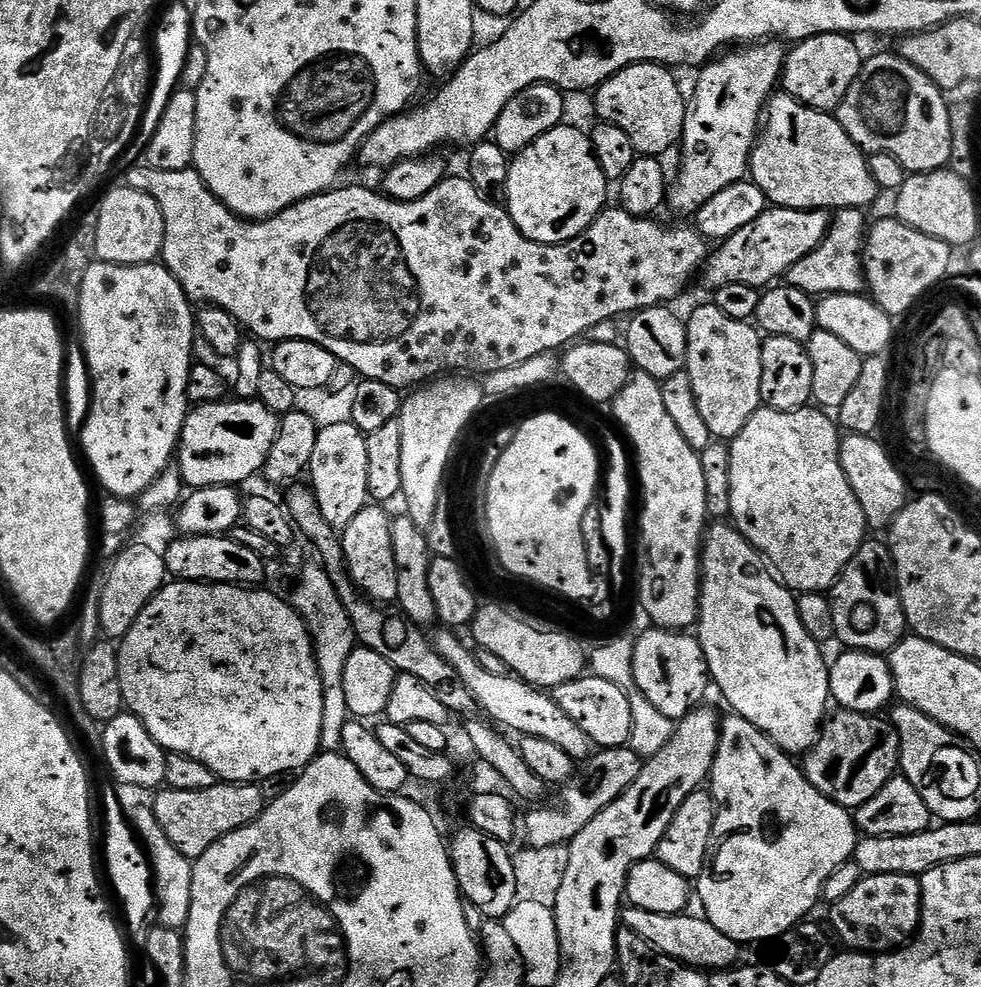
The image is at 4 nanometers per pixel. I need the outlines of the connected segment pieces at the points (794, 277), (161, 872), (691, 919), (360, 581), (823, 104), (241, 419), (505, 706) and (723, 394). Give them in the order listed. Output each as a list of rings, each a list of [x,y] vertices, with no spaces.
[[[841,208],[829,223],[828,233],[822,243],[802,262],[794,262],[786,277],[789,288],[797,288],[813,298],[823,298],[834,294],[861,295],[865,291],[864,246],[870,220],[867,220],[863,208]]]
[[[147,803],[136,804],[132,809],[129,807],[126,816],[135,835],[142,841],[150,861],[154,881],[154,904],[158,909],[158,916],[160,912],[159,923],[165,928],[183,929],[190,918],[193,861],[187,860],[178,850],[178,846],[174,846],[174,842],[170,842],[170,838],[162,834],[162,826],[158,826],[158,818],[154,818],[152,809]]]
[[[629,907],[623,913],[622,920],[630,931],[645,940],[649,948],[659,952],[661,956],[669,956],[679,964],[689,964],[691,968],[731,968],[741,959],[739,956],[742,948],[735,940],[726,938],[726,934],[722,934],[722,930],[718,930],[718,926],[714,926],[703,915],[688,915],[654,914],[654,910]]]
[[[370,502],[350,522],[350,526],[342,529],[344,558],[348,564],[348,572],[352,583],[369,600],[380,606],[391,605],[398,594],[398,578],[394,566],[394,542],[392,541],[393,517],[388,516],[387,507]]]
[[[823,32],[793,43],[784,58],[783,91],[808,108],[835,113],[842,98],[846,98],[846,90],[854,86],[866,59],[865,53],[860,53],[859,46],[852,40],[855,39],[843,32]]]
[[[225,398],[213,404],[195,405],[184,419],[178,445],[178,467],[185,485],[192,490],[219,484],[240,486],[255,472],[263,473],[280,421],[281,417],[257,399]]]
[[[440,630],[436,638],[434,636],[436,652],[455,668],[462,682],[473,694],[479,709],[484,710],[484,714],[491,721],[509,733],[520,732],[521,737],[546,738],[546,742],[554,742],[554,746],[566,750],[566,754],[570,754],[577,762],[583,761],[589,755],[588,735],[584,733],[582,726],[578,726],[578,722],[570,718],[570,714],[560,709],[558,702],[547,691],[527,684],[518,676],[490,674],[490,670],[480,664],[479,655],[475,651],[472,653],[456,636],[459,635],[455,631]]]
[[[708,302],[701,308],[696,308],[692,312],[692,317],[687,317],[686,327],[688,329],[688,363],[686,370],[690,374],[690,382],[694,385],[694,398],[698,402],[698,410],[702,414],[702,419],[705,420],[706,426],[710,426],[710,434],[713,438],[720,442],[731,442],[736,435],[746,426],[746,422],[750,422],[750,418],[755,412],[762,407],[760,391],[762,390],[762,336],[759,331],[747,320],[735,320],[730,318],[730,314],[722,314],[722,310],[717,308],[715,303]]]

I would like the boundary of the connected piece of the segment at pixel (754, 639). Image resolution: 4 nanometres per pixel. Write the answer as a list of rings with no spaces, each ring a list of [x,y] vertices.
[[[716,522],[716,524],[707,529],[702,545],[702,583],[700,585],[700,614],[698,617],[698,639],[704,657],[708,663],[708,675],[711,683],[720,687],[720,692],[724,695],[724,700],[729,704],[731,711],[735,715],[746,718],[746,722],[750,722],[754,726],[758,726],[758,730],[762,730],[762,734],[769,736],[783,752],[789,754],[806,754],[816,744],[816,739],[820,736],[821,727],[829,715],[830,701],[832,700],[832,691],[830,690],[830,678],[828,670],[829,661],[824,661],[824,656],[820,653],[821,645],[814,638],[810,638],[810,634],[806,634],[806,626],[802,626],[802,618],[798,618],[798,610],[796,609],[797,597],[771,571],[760,572],[766,568],[766,561],[760,555],[758,549],[749,542],[745,536],[740,533],[731,523]]]

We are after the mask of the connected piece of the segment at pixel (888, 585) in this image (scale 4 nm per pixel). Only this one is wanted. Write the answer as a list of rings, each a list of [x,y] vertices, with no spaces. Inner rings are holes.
[[[865,539],[830,589],[835,639],[841,640],[848,650],[887,654],[906,635],[904,607],[896,583],[892,549],[883,539],[880,540]]]

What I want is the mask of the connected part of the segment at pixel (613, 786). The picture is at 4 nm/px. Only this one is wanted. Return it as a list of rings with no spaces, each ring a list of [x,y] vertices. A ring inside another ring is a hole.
[[[601,748],[593,751],[577,767],[576,775],[559,789],[556,804],[545,803],[536,806],[528,817],[522,820],[522,836],[531,847],[548,847],[554,844],[567,845],[596,815],[610,802],[614,802],[638,778],[642,758],[633,748]]]

